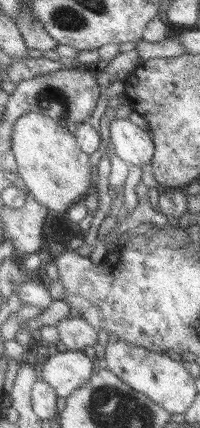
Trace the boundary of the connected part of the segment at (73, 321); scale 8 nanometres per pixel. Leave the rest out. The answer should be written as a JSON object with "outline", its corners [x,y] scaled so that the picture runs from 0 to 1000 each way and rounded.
{"outline":[[[410,741],[340,743],[290,755],[300,792],[340,818],[460,822],[460,811],[500,801],[500,778]]]}

